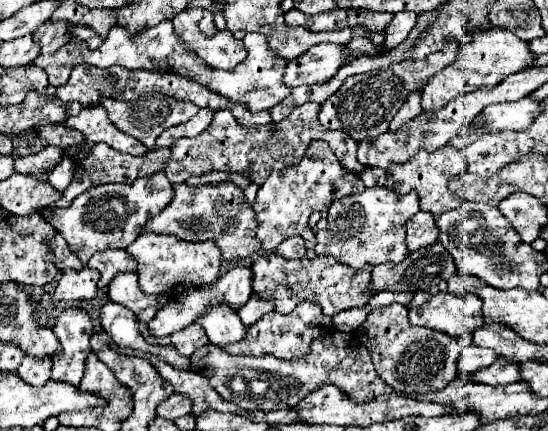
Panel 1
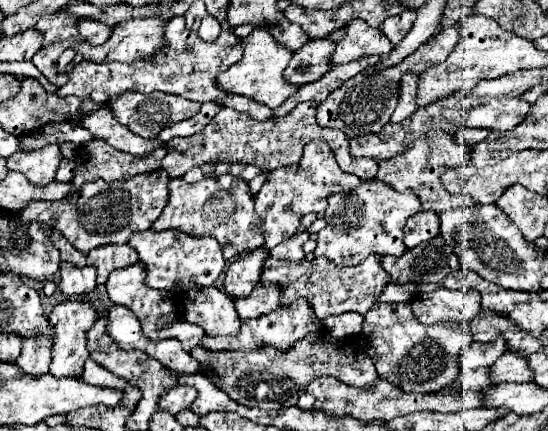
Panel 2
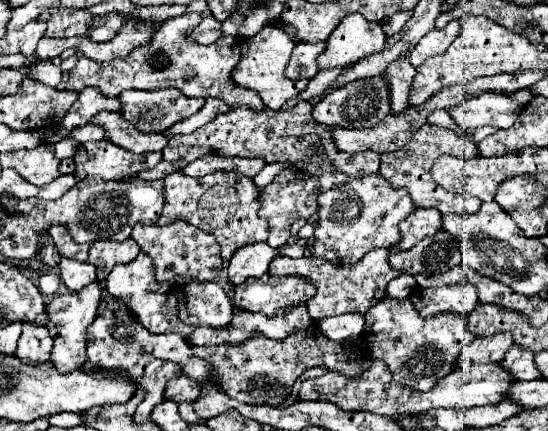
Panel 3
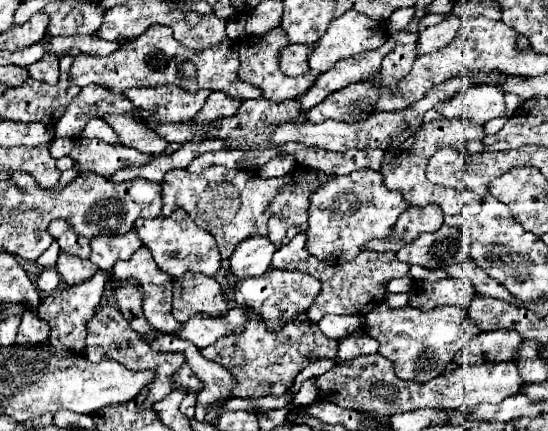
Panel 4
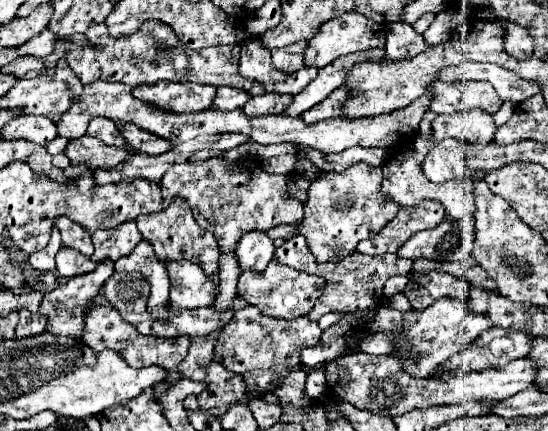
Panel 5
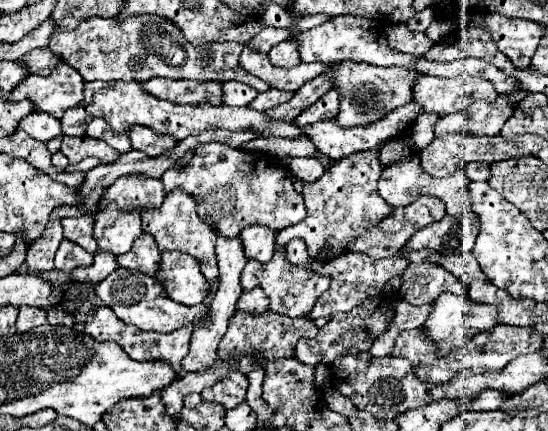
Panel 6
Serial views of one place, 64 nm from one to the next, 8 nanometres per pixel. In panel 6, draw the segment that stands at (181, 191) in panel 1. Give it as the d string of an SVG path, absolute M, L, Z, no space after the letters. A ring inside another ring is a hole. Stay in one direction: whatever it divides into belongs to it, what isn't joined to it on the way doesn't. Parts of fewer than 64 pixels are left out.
M202 144L186 166L172 166L164 172L166 192L184 190L196 200L198 216L224 238L236 238L248 226L266 226L282 230L298 224L306 216L302 196L292 188L286 168L272 166L262 152L244 152L224 144Z

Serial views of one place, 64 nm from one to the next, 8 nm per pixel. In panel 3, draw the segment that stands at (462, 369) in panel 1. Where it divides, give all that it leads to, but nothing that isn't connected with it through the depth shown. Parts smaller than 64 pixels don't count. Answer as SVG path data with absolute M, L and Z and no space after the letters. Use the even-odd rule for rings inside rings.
M492 336L492 338L474 338L460 354L458 366L470 366L470 364L488 364L488 362L500 362L504 358L504 352L512 348L512 336Z

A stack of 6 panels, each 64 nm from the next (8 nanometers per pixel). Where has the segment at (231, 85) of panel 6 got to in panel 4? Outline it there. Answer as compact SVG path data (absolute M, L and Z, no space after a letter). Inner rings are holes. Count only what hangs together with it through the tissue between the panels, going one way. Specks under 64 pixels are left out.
M212 92L200 112L190 120L190 124L210 124L220 116L232 116L236 108L240 108L240 100L228 100L224 92Z

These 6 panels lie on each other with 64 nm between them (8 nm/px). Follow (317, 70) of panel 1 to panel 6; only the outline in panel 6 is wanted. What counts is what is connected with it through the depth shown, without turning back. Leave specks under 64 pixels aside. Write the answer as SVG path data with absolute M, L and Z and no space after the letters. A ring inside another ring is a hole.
M292 40L288 44L278 44L276 48L272 48L268 52L270 60L274 66L280 68L292 68L296 64L300 64L300 56L298 56L298 44L292 44Z

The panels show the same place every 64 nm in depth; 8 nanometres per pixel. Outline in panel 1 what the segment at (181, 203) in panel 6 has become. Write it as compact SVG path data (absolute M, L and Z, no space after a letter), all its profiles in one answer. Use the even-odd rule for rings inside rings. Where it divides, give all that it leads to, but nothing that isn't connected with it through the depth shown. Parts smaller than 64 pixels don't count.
M140 234L126 252L138 262L138 284L140 290L148 296L156 294L178 294L188 288L208 286L218 278L220 270L220 250L212 242L204 244L184 244L184 240L176 240L174 236L156 236L156 234Z

